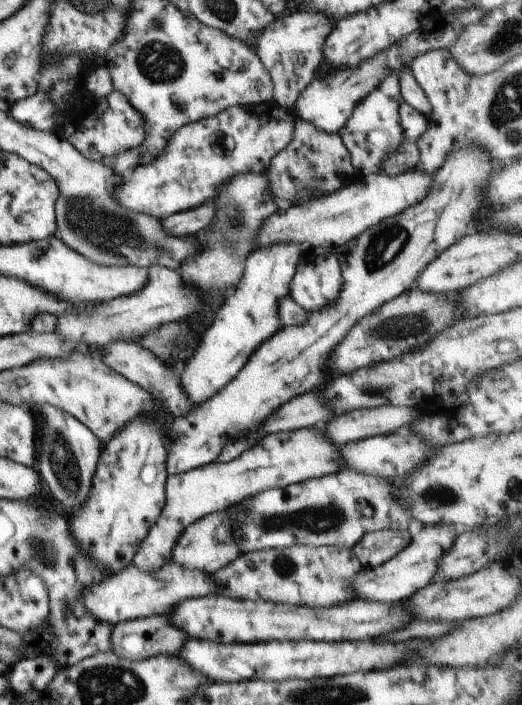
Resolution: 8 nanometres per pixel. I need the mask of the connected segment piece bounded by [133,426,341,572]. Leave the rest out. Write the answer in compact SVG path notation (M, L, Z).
M316 426L266 434L230 462L211 462L187 472L167 475L164 487L165 503L161 506L161 514L149 526L147 536L141 542L141 550L133 556L133 564L137 570L154 572L163 564L169 563L171 546L175 544L177 536L203 516L226 510L233 504L238 504L239 500L263 490L285 488L289 484L320 478L338 471L341 471L339 445L329 442L321 434L319 426Z

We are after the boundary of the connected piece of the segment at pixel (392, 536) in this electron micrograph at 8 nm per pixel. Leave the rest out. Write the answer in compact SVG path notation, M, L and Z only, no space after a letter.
M373 530L365 532L361 540L351 548L362 569L376 568L394 558L411 542L407 531Z

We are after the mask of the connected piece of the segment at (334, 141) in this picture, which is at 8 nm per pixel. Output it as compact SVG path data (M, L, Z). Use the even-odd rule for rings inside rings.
M297 117L293 122L293 132L291 132L289 144L273 156L266 176L269 180L269 191L280 206L299 203L303 196L307 198L309 192L315 192L315 190L319 197L331 194L354 182L355 179L359 179L339 134L326 135L325 132L317 132L317 128L313 128L313 124ZM307 186L309 186L309 192L305 192Z

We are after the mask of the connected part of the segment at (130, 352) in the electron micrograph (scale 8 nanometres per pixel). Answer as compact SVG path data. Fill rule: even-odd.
M113 342L106 346L100 346L100 361L126 380L137 384L143 390L147 390L152 396L157 396L165 408L173 414L173 416L185 416L191 410L191 402L187 400L187 396L181 392L181 384L179 384L179 368L175 366L167 366L163 362L159 362L155 356L151 356L149 352L141 350L136 343Z

